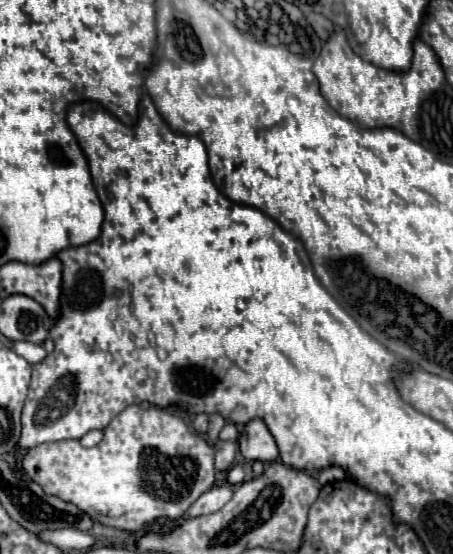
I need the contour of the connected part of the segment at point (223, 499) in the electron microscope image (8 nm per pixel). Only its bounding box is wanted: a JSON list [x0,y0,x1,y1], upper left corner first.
[186,486,232,518]

